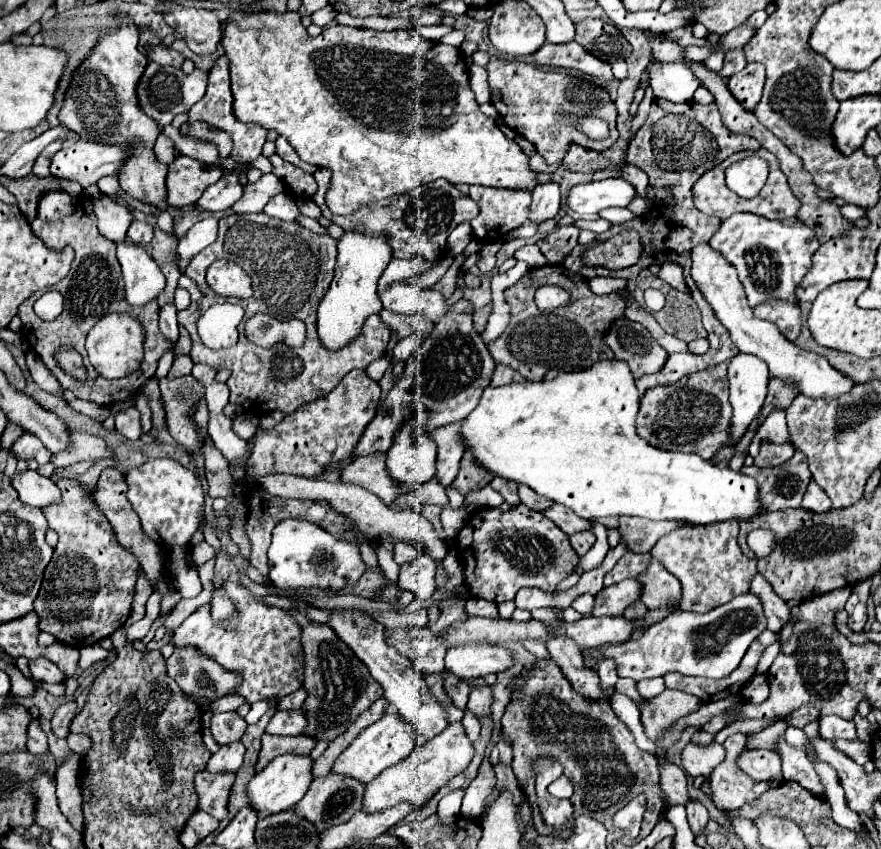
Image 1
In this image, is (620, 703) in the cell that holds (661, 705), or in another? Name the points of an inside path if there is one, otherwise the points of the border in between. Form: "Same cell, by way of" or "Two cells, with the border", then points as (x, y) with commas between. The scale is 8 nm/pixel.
Two cells, with the border (639, 707), (641, 714), (641, 723), (643, 724), (645, 735), (656, 745)

